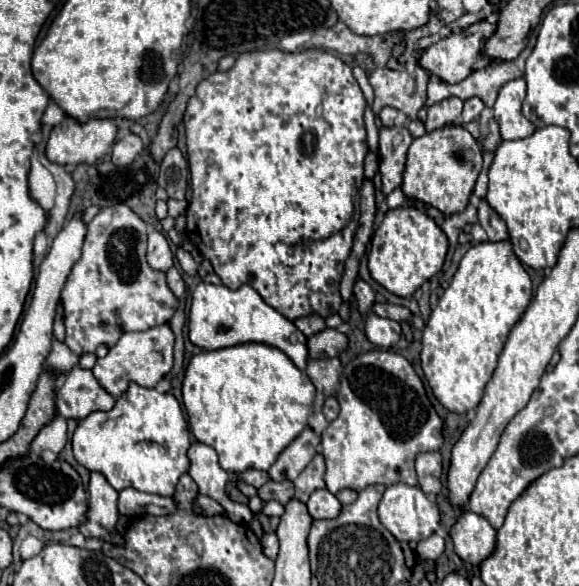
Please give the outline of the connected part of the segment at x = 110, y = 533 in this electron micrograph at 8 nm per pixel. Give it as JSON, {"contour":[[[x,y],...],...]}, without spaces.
{"contour":[[[91,472],[91,482],[87,490],[89,490],[89,512],[87,522],[79,526],[79,532],[85,538],[95,538],[111,546],[121,546],[125,538],[117,532],[119,492],[105,480],[103,474],[97,472]]]}

